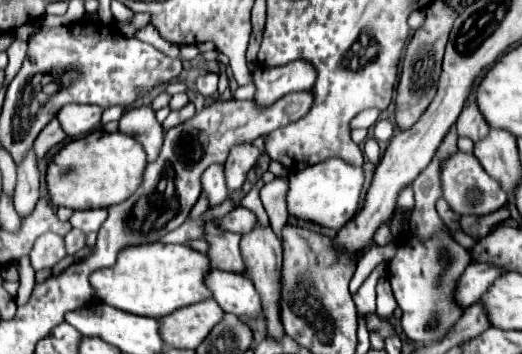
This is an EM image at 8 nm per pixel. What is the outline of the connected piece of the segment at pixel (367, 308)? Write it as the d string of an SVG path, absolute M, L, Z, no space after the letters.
M386 262L378 264L374 268L374 272L364 280L362 288L358 288L358 292L352 296L354 304L358 308L358 322L360 322L360 326L364 326L364 330L368 330L366 316L374 314L374 310L376 310L376 282L384 272L386 272Z

